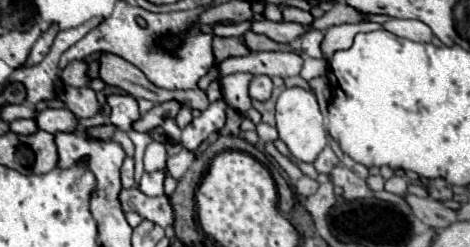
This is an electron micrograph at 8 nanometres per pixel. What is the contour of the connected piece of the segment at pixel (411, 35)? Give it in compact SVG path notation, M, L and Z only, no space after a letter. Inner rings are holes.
M390 18L384 28L396 36L414 40L414 42L430 42L432 40L432 30L420 20L400 20L400 18Z

